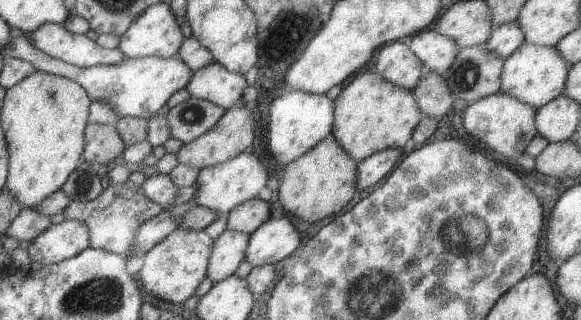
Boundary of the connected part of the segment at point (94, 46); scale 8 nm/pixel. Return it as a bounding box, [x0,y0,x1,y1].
[31,23,125,69]

